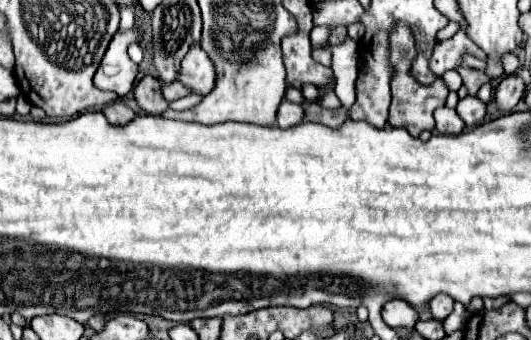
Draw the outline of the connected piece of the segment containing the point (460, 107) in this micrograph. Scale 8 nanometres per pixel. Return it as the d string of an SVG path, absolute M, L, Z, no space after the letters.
M467 96L467 98L459 100L459 104L457 104L455 110L457 110L457 114L463 118L463 122L465 122L469 128L481 124L483 118L485 118L485 114L487 114L485 104L483 104L477 96Z

